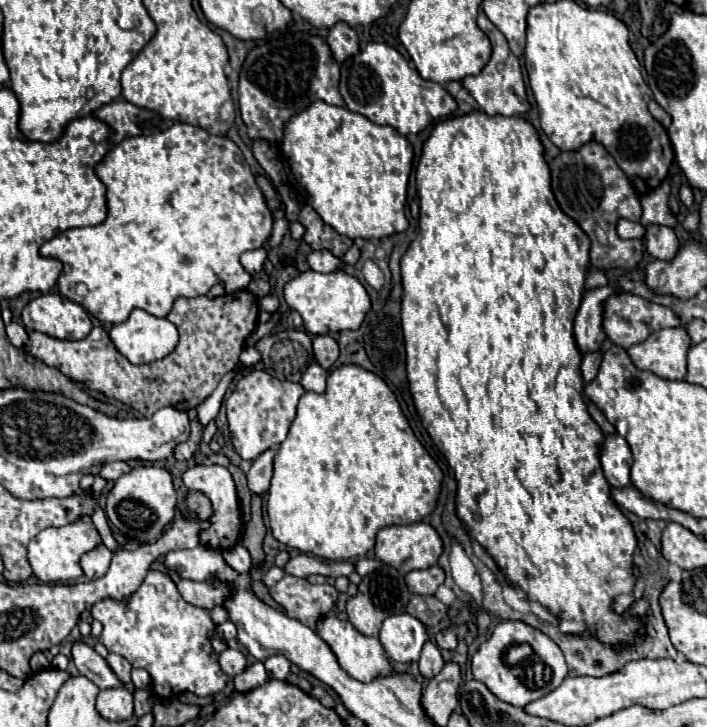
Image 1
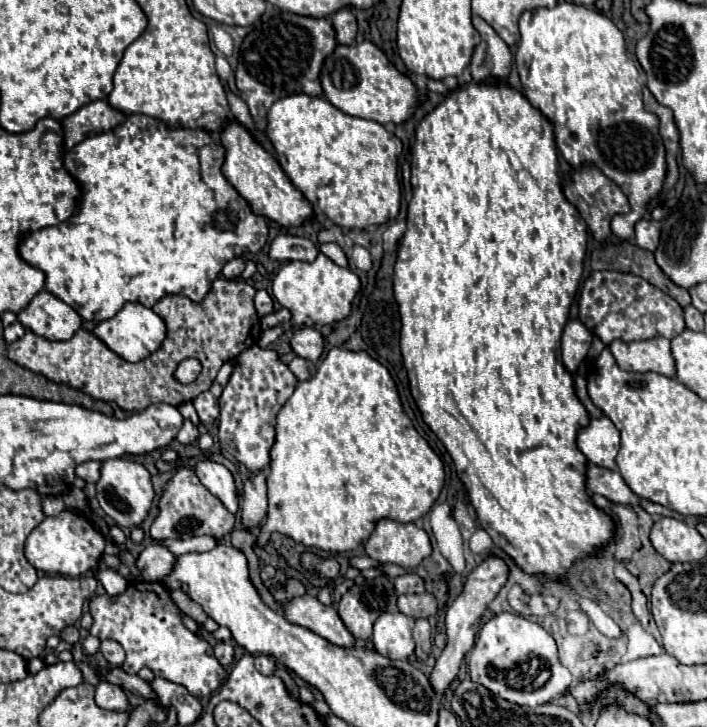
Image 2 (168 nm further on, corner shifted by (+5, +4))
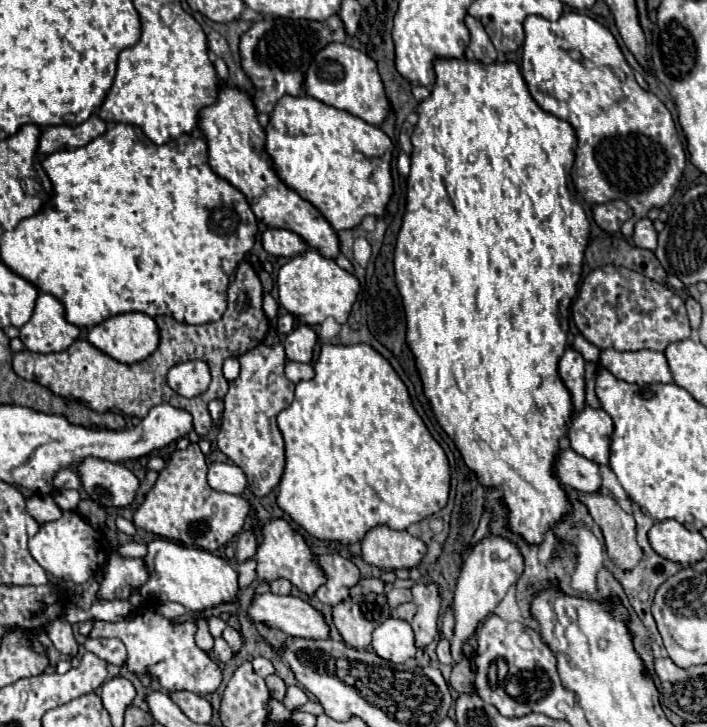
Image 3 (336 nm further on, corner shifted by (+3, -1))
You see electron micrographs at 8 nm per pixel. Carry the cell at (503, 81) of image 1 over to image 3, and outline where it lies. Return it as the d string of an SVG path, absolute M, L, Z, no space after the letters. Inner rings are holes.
M467 16L465 22L467 22L467 28L471 32L471 44L469 44L469 48L473 50L475 60L479 60L483 64L497 62L497 50L491 44L491 40L489 40L485 28L479 24L479 20L475 20L473 16Z

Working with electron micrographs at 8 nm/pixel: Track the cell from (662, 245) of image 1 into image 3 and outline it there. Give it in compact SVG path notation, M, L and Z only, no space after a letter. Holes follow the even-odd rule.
M641 218L635 224L633 242L635 242L635 246L645 248L645 250L651 250L651 252L657 248L657 230L653 228L653 222L649 218Z

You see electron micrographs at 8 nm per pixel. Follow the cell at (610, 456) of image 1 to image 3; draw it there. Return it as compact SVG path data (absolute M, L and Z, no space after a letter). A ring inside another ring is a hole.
M585 406L579 414L573 416L567 436L571 448L577 454L601 466L607 466L611 450L611 432L613 432L611 416L601 408L593 410Z

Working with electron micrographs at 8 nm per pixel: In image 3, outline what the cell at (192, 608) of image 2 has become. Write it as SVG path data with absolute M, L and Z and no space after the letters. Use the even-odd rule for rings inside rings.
M195 620L195 624L197 624L197 634L195 634L197 646L199 646L201 650L205 650L205 652L211 652L211 648L213 648L213 638L211 638L211 634L209 634L207 620Z

